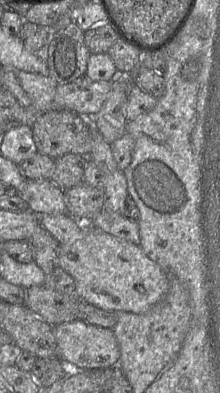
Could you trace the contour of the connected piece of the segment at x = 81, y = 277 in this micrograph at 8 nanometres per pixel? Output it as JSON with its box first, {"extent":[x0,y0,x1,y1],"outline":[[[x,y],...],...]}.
{"extent":[57,226,169,313],"outline":[[[92,226],[85,227],[73,242],[60,244],[57,266],[73,277],[76,296],[105,311],[144,313],[169,289],[169,280],[163,269],[139,245]]]}

